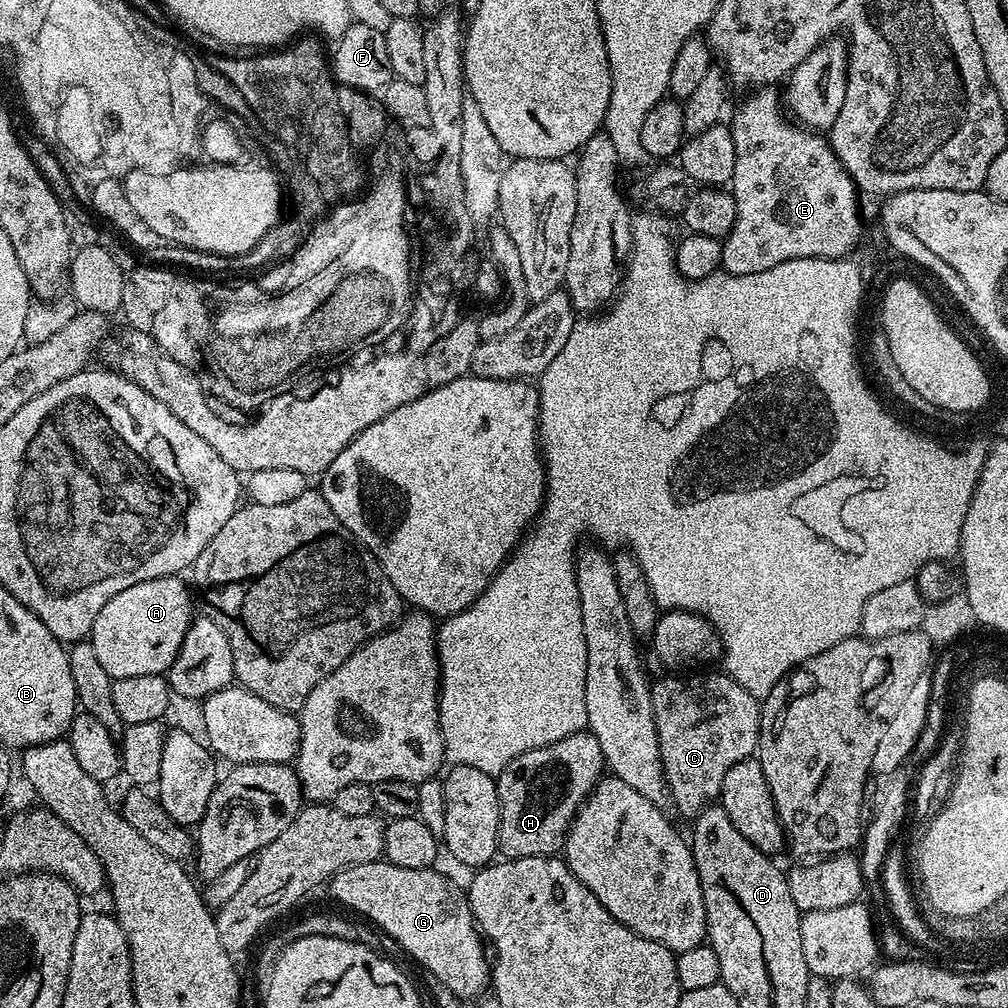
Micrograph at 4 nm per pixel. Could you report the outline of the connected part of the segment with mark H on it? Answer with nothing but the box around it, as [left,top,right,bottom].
[495,732,605,860]

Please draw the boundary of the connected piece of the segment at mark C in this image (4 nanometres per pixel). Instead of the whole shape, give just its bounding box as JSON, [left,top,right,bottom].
[652,670,761,818]

